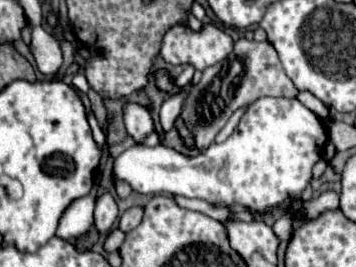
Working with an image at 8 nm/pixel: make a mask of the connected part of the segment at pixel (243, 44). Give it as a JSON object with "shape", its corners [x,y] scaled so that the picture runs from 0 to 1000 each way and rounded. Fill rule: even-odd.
{"shape":[[[671,146],[660,161],[654,199],[570,266],[570,288],[553,318],[542,318],[537,348],[520,371],[520,393],[508,408],[508,446],[520,476],[531,483],[537,513],[548,521],[548,551],[559,566],[576,566],[604,506],[626,483],[649,423],[666,408],[711,386],[728,363],[761,356],[761,363],[834,363],[834,326],[823,303],[801,281],[801,258],[789,251],[789,228],[778,221],[778,191],[761,161],[722,161],[699,146]]]}

